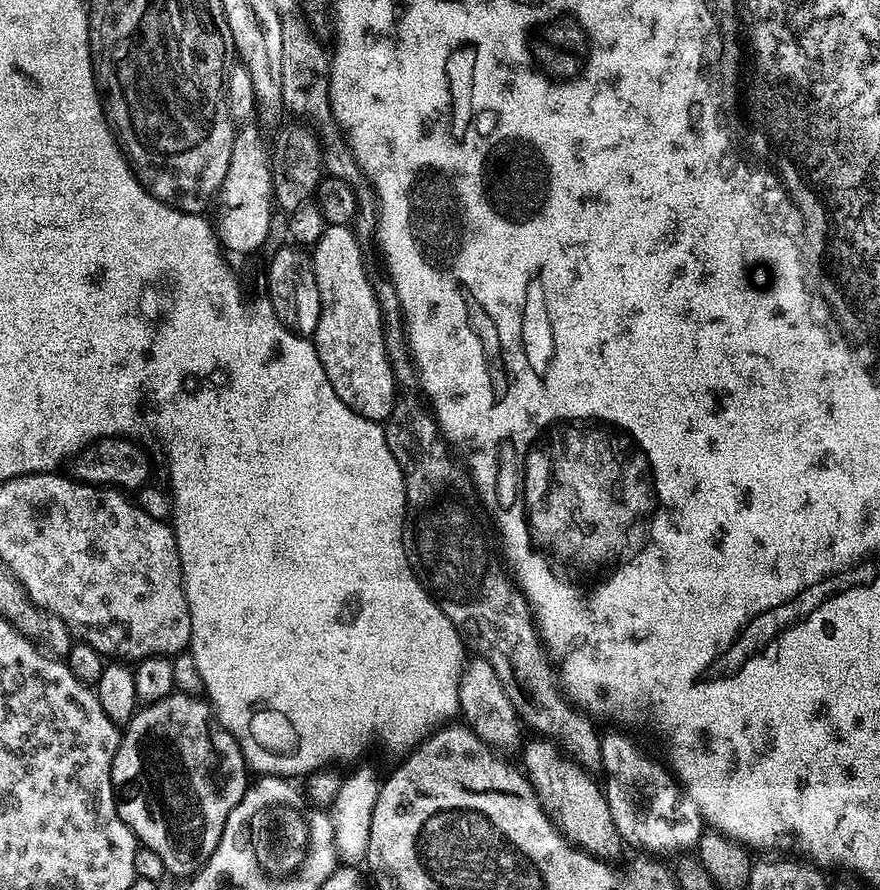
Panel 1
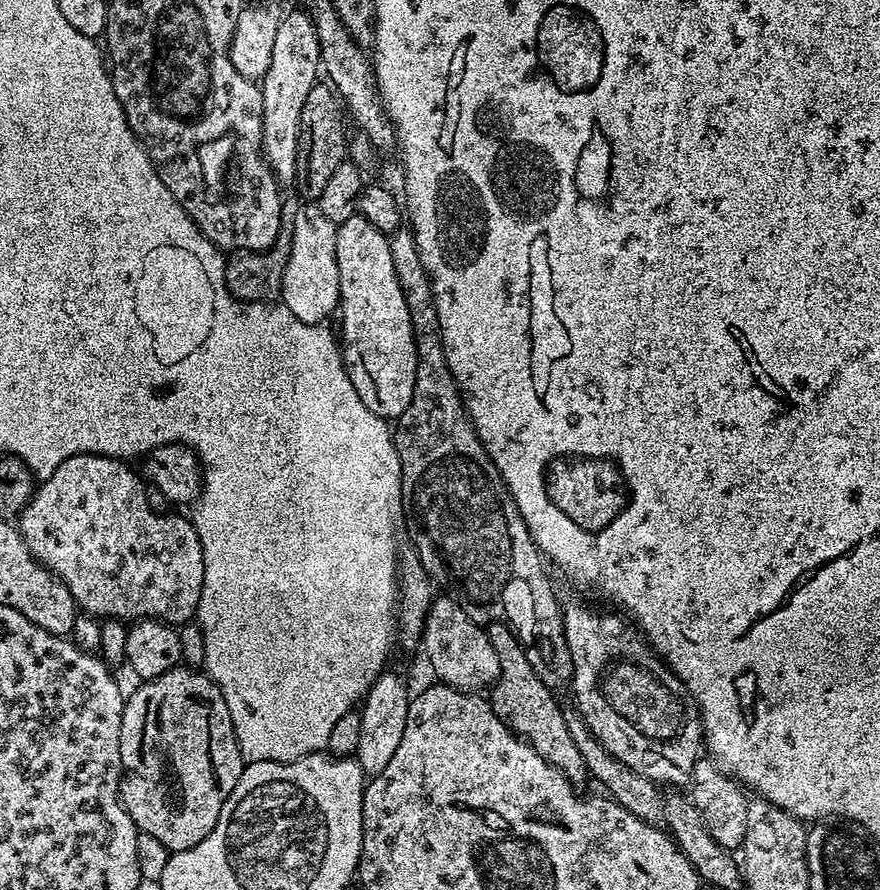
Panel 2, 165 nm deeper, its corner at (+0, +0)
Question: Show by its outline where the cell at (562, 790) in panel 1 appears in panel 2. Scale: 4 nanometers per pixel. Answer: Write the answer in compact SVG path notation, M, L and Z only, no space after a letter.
M493 622L486 628L490 638L490 646L498 654L498 666L500 676L496 683L491 685L490 703L494 714L502 718L502 722L510 731L525 740L533 750L550 766L554 766L573 786L580 786L583 780L589 779L588 767L579 752L578 746L574 746L574 738L570 738L570 726L564 717L565 709L555 700L553 689L538 678L534 666L530 666L530 658L526 658L524 648L518 642L512 629L504 622Z

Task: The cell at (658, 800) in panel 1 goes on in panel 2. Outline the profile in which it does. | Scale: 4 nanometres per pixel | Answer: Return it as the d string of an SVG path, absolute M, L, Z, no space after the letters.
M568 604L563 605L564 613L564 633L566 634L566 646L570 646L570 658L572 659L572 682L571 691L576 691L576 704L581 716L584 717L586 726L590 726L590 730L594 734L594 738L598 738L598 742L602 742L602 746L606 746L606 750L610 750L610 754L614 754L614 758L618 758L618 762L622 762L630 770L634 770L642 776L648 776L649 779L656 782L657 785L664 784L684 784L689 783L692 775L692 767L696 765L696 761L702 756L702 741L704 739L704 724L700 721L700 708L696 704L696 699L688 693L688 688L683 682L672 673L672 669L652 651L652 645L647 639L623 615L617 614L615 611L604 612L599 616L592 608L587 608L584 604Z

